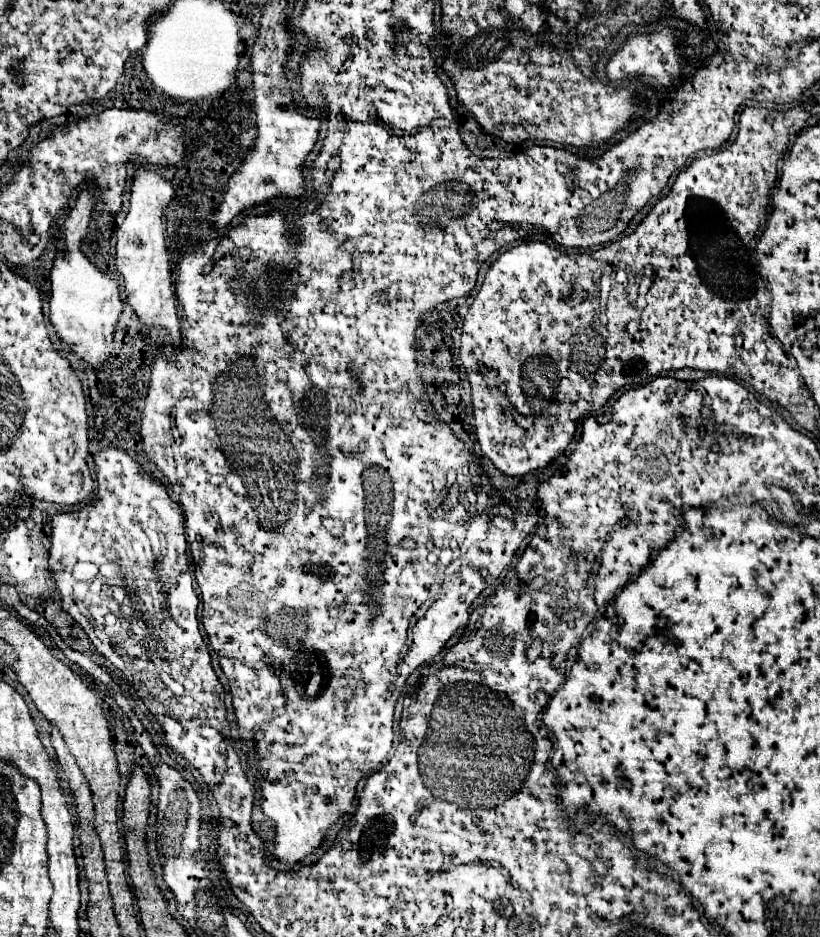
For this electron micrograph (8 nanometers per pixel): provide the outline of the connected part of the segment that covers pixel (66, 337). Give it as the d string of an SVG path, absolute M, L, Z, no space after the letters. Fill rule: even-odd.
M84 190L78 196L70 218L62 226L62 240L58 242L58 254L50 274L52 296L50 296L50 322L56 328L60 342L80 356L92 370L100 370L104 362L112 356L112 334L122 312L122 300L118 290L118 278L114 274L104 274L98 270L90 258L80 250L88 234L88 224L94 216L96 200L92 192Z

